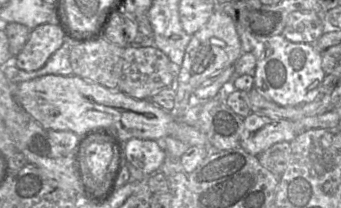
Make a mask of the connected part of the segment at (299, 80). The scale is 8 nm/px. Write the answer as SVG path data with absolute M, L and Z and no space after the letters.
M283 35L270 38L264 45L263 56L256 61L252 74L254 89L281 106L295 106L314 100L325 76L322 55L314 45L289 41Z

